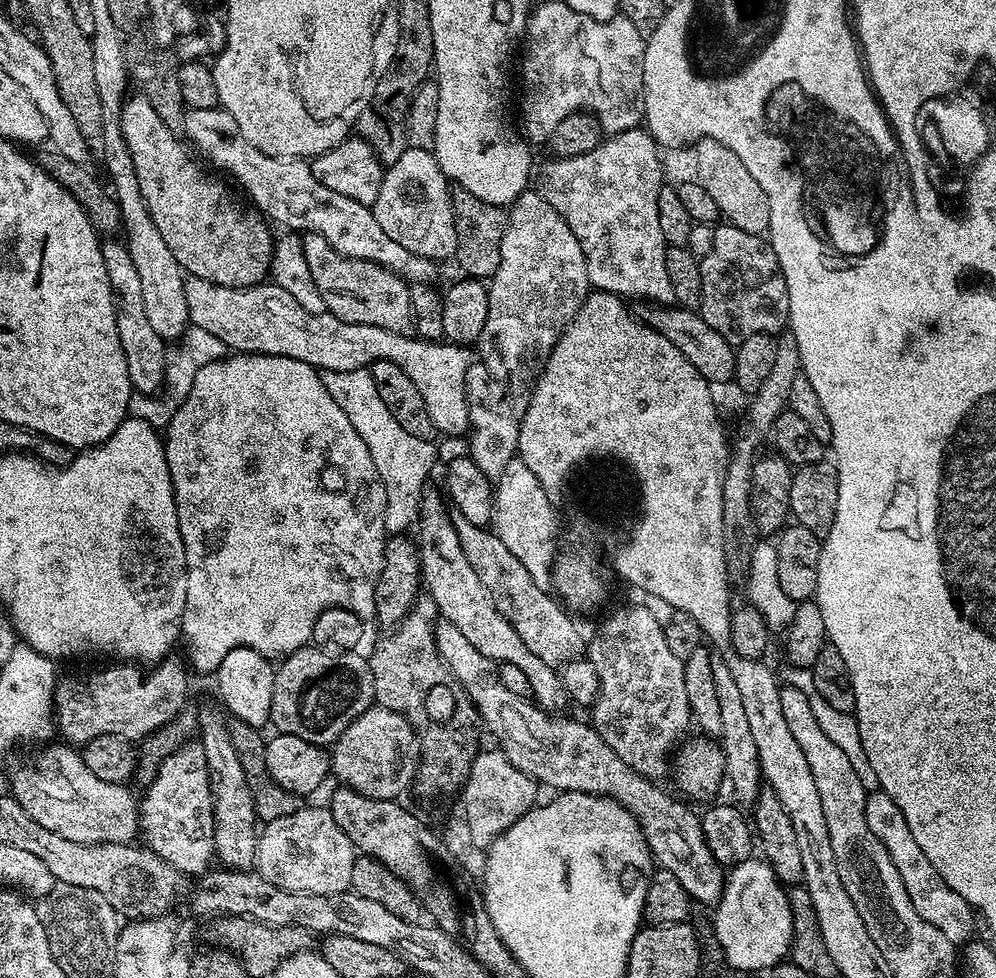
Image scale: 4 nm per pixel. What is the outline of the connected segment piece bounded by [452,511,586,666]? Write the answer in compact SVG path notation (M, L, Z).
M458 511L452 512L452 521L470 566L474 566L494 606L510 622L510 626L514 626L518 638L526 642L527 649L542 658L542 662L553 666L563 666L571 660L581 659L586 652L586 636L580 633L579 626L571 620L573 617L565 611L561 601L555 595L547 596L549 593L546 589L530 578L526 566L522 566L522 562L518 562L518 558L514 558L506 546L502 546L495 531L474 526L474 522L466 522L466 518L462 518Z

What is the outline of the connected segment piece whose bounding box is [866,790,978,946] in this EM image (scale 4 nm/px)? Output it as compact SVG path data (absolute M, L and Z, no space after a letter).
M869 791L866 798L866 826L870 826L870 831L874 833L874 838L886 846L886 854L890 854L890 862L894 862L894 870L898 870L898 878L902 878L902 886L906 886L906 894L910 894L910 902L914 902L914 910L930 922L930 926L938 926L946 938L957 946L964 946L973 939L972 931L978 924L978 916L974 909L958 894L958 890L950 890L934 870L934 865L930 863L930 858L922 851L922 846L918 846L918 841L914 834L910 834L910 826L906 826L906 814L898 810L894 803L894 798L885 792Z

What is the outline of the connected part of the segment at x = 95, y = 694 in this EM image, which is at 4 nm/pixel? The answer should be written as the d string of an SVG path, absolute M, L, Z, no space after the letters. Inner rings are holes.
M165 658L159 664L145 670L132 662L112 662L109 668L88 672L85 676L61 675L56 682L56 693L52 699L54 720L60 723L60 732L65 741L72 746L83 746L102 734L118 734L123 740L143 741L166 726L175 716L185 711L188 700L188 676L184 673L183 659Z

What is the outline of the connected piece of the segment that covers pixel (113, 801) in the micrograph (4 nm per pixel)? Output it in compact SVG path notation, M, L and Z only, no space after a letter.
M65 743L52 744L36 756L32 768L20 768L12 776L10 795L34 822L83 844L126 844L138 836L138 800L122 784L107 784L86 770L83 755Z

